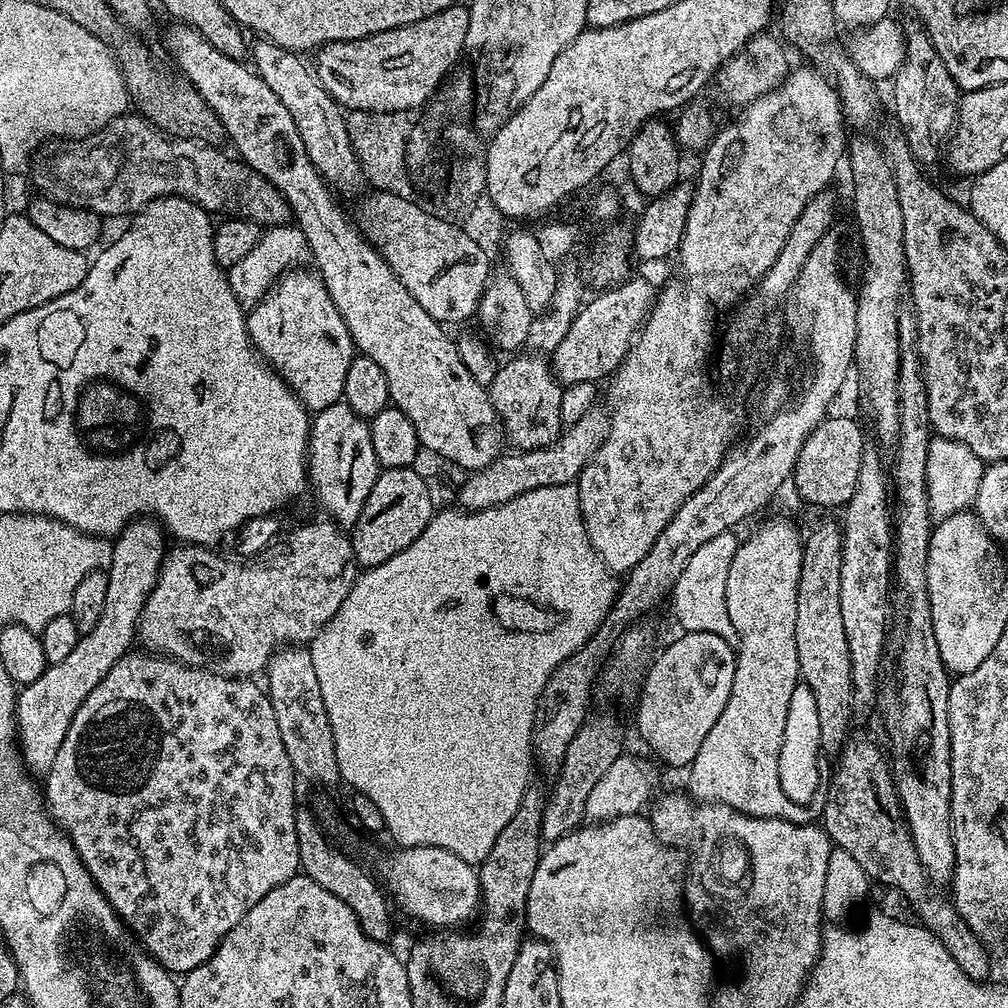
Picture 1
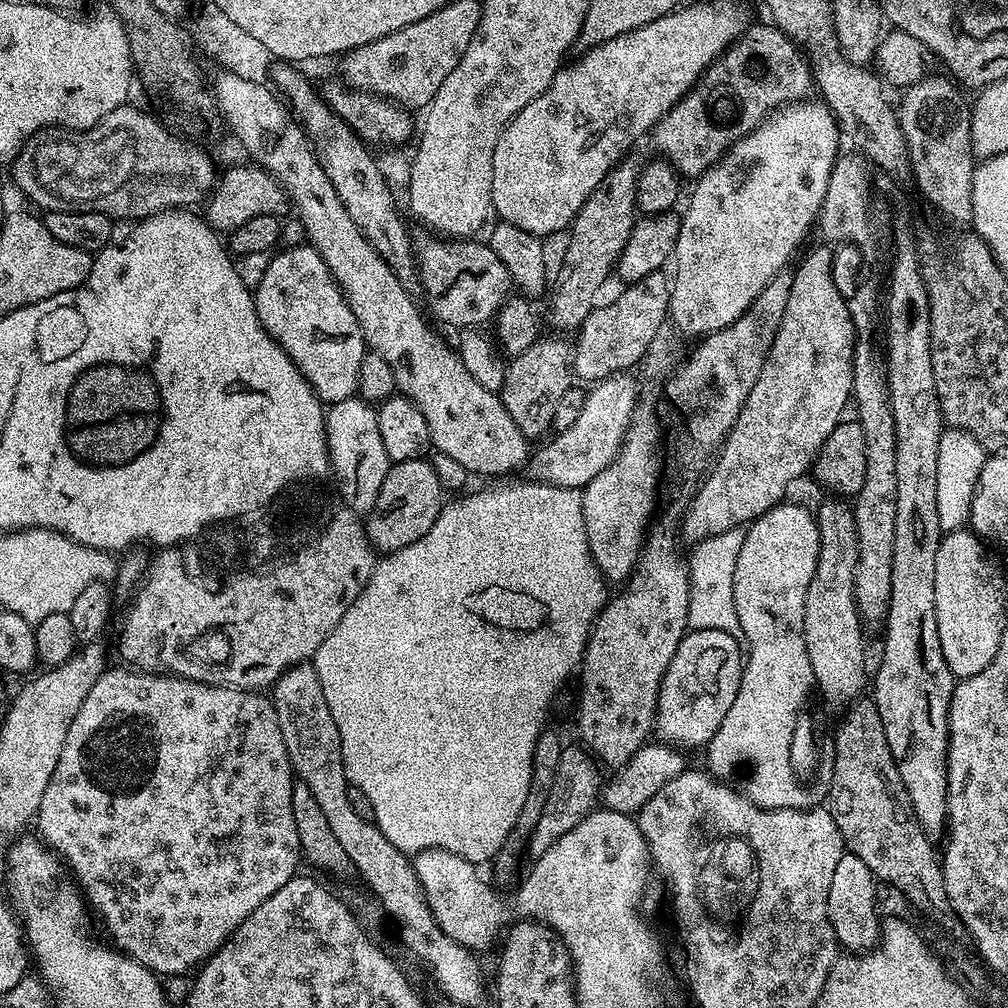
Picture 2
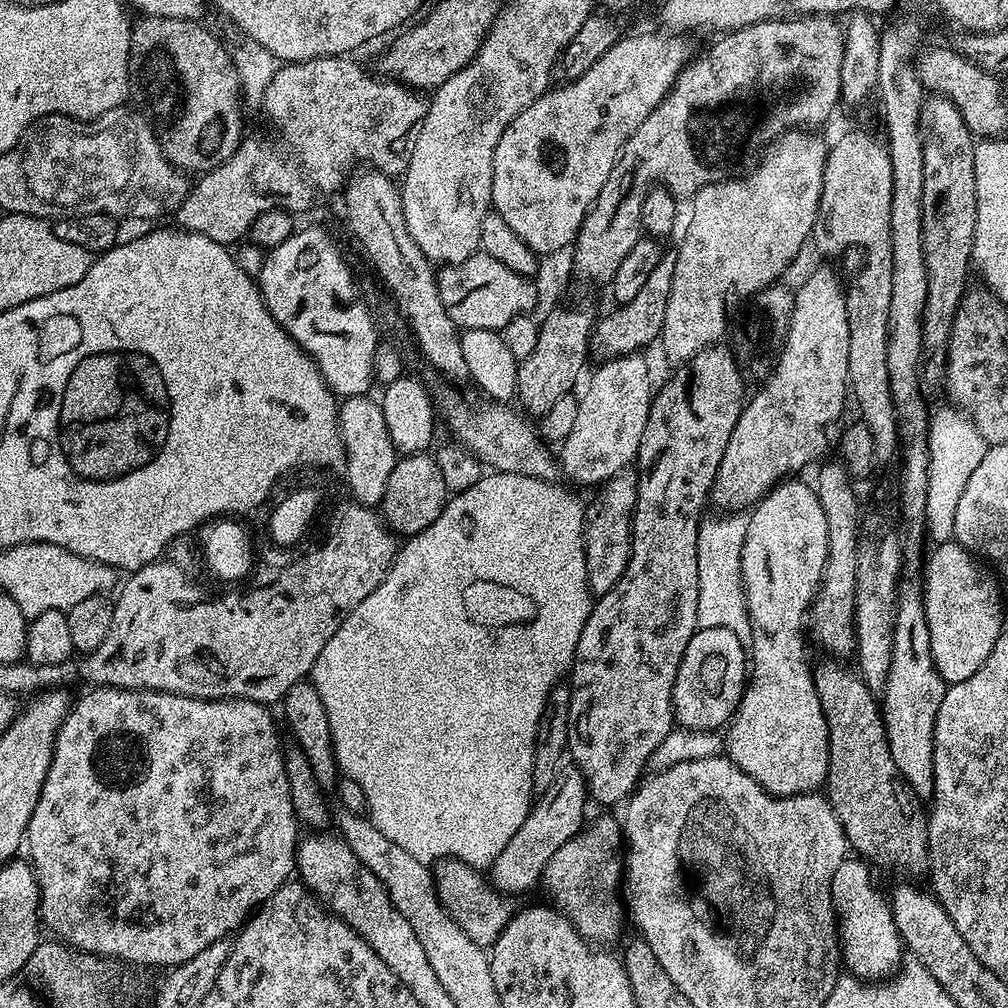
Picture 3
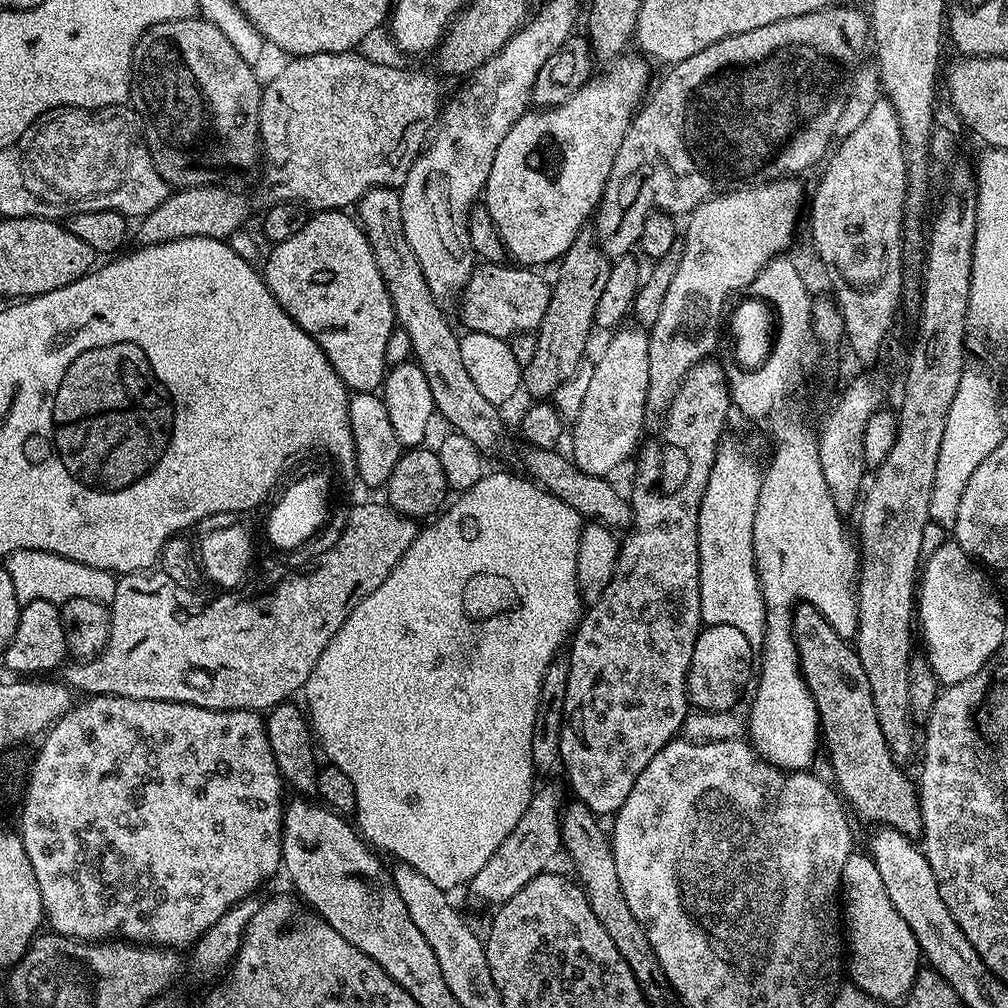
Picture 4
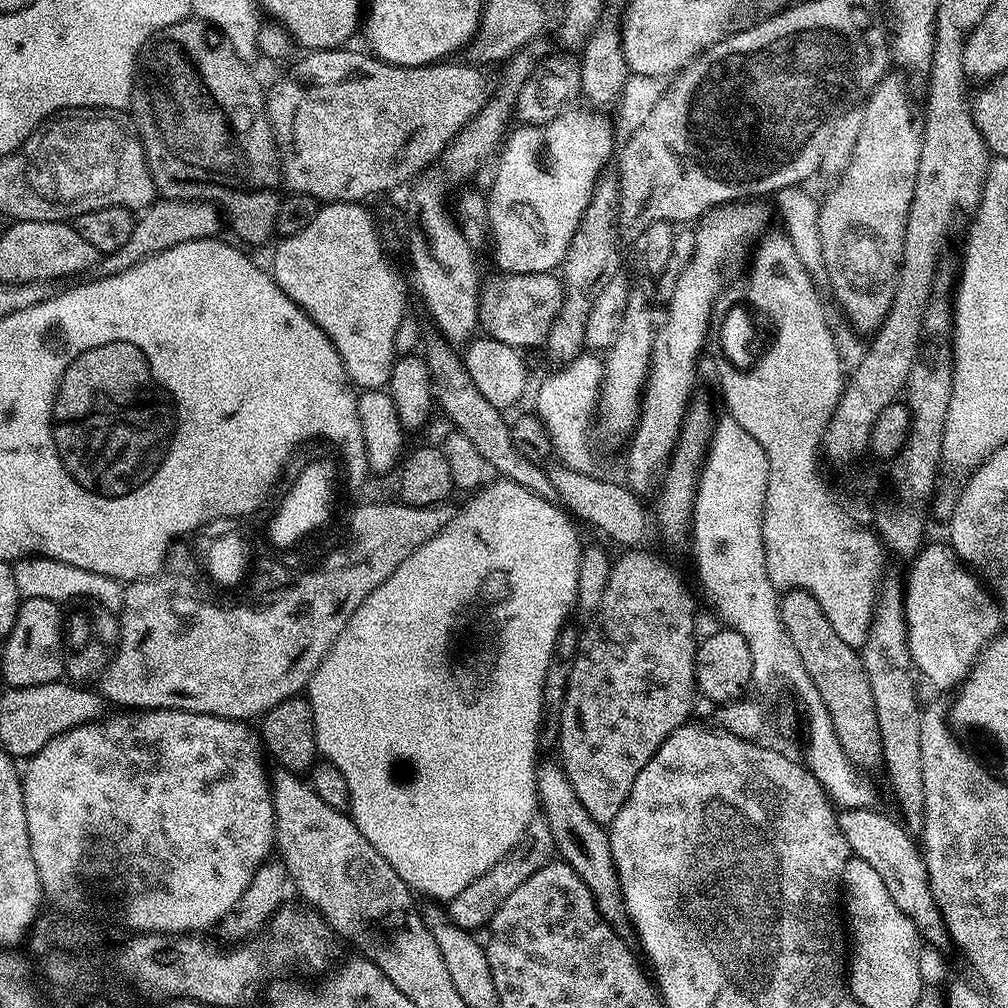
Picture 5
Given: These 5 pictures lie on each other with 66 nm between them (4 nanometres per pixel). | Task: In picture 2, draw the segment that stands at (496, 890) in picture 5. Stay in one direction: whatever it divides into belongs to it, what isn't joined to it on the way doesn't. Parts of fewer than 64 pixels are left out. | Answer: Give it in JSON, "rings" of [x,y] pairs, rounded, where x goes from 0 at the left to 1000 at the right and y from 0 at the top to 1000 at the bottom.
{"rings":[[[560,740],[556,743],[554,764],[546,780],[546,792],[542,792],[538,812],[534,812],[534,817],[530,819],[528,828],[522,834],[522,845],[524,841],[525,850],[531,851],[546,843],[546,839],[550,839],[550,835],[554,835],[558,827],[569,823],[569,819],[573,819],[573,815],[581,813],[584,806],[592,801],[593,791],[597,786],[596,759],[592,757],[586,746],[575,740],[570,741]]]}

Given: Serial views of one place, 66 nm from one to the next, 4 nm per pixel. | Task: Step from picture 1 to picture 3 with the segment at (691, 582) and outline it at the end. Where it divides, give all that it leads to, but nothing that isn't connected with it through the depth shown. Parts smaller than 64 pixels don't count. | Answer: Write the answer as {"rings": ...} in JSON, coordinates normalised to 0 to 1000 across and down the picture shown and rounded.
{"rings":[[[714,510],[711,516],[699,515],[692,530],[692,609],[694,623],[728,625],[732,633],[745,636],[744,613],[738,596],[736,542],[740,538],[741,511]]]}

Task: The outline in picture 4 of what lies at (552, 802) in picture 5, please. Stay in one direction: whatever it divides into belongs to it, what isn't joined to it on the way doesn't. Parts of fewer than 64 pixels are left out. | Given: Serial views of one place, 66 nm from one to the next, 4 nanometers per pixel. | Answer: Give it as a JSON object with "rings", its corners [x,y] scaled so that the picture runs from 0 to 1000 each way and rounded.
{"rings":[[[568,793],[561,797],[556,807],[556,836],[559,844],[563,845],[567,852],[567,857],[571,860],[570,872],[579,883],[579,888],[583,890],[585,899],[601,919],[601,927],[609,931],[609,938],[613,938],[613,946],[621,950],[621,958],[629,965],[629,970],[633,970],[633,978],[639,983],[639,989],[644,994],[651,992],[668,991],[669,985],[666,976],[659,968],[658,962],[653,954],[653,946],[649,946],[649,938],[645,938],[645,931],[641,931],[639,920],[625,907],[625,899],[621,899],[621,891],[615,882],[613,867],[611,866],[611,856],[607,846],[607,835],[604,826],[595,817],[590,806],[586,806],[575,794]]]}

